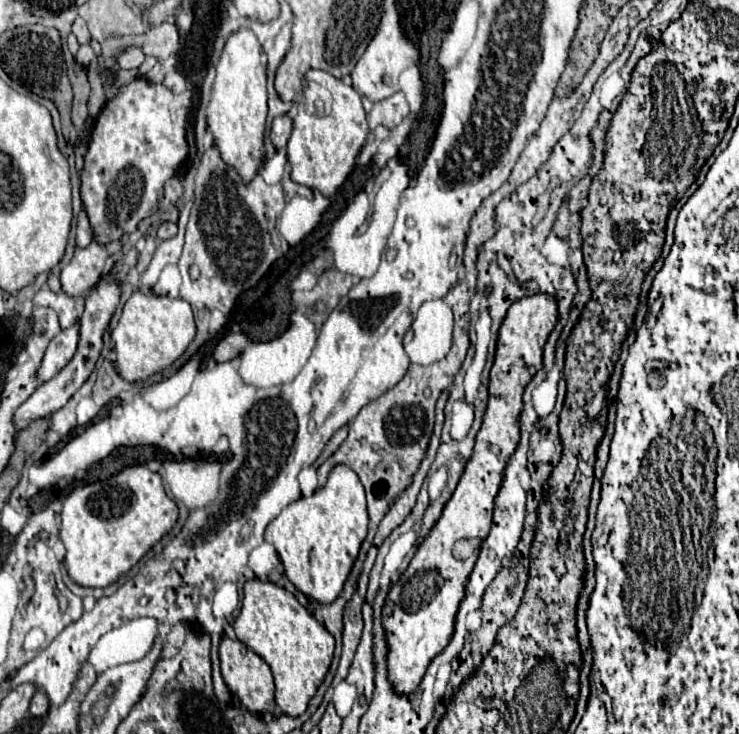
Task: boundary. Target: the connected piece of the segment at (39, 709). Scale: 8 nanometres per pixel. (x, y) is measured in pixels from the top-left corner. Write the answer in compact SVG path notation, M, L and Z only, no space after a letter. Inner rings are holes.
M38 690L38 692L34 694L32 702L30 702L30 714L38 718L38 716L44 716L44 714L48 712L48 708L50 708L48 696L46 696L42 690Z

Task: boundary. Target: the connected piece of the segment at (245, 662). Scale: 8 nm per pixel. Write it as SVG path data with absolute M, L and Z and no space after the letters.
M224 636L222 644L220 644L220 664L222 664L222 676L224 676L226 686L230 688L232 694L236 694L240 698L240 702L250 712L260 714L260 712L270 712L276 708L274 680L272 680L270 666L258 654L254 654L250 648L246 648L240 640L232 640L232 638Z

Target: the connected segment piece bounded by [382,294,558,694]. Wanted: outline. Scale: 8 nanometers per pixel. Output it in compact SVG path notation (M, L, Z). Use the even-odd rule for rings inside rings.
M534 294L514 302L500 326L494 366L490 370L490 400L476 446L450 502L432 532L424 538L408 570L388 592L388 604L382 610L382 624L388 640L388 680L400 694L418 688L430 662L448 646L456 626L456 610L464 600L464 590L472 566L480 554L480 544L492 528L492 510L496 490L504 480L504 466L520 442L520 414L524 410L522 394L538 370L544 368L544 344L558 322L558 302L550 294ZM472 540L474 552L462 560L452 554L454 542Z

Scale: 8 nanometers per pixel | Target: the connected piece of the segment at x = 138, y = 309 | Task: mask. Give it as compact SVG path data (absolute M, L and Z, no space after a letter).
M134 290L124 304L122 318L112 330L116 350L116 370L126 382L142 382L172 366L196 338L192 308L182 298L156 296L152 290Z

